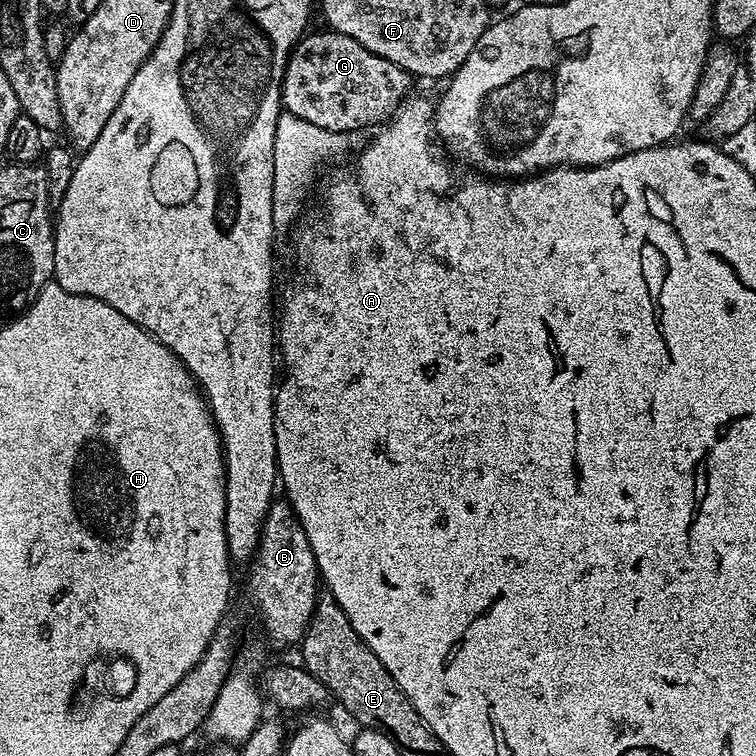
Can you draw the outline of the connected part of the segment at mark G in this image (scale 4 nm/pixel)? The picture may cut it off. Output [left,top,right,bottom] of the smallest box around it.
[288,31,413,134]

